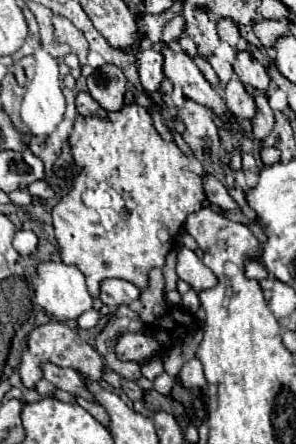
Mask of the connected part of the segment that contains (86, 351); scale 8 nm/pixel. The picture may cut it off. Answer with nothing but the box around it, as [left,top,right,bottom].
[19,321,103,389]

